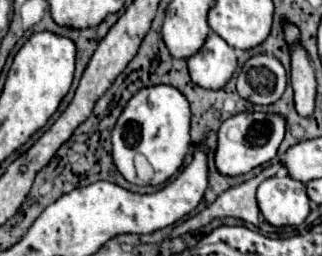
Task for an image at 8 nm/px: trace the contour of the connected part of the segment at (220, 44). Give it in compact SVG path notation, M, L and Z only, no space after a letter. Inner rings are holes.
M210 31L200 51L188 59L188 69L200 87L220 89L236 71L236 53L220 35Z

